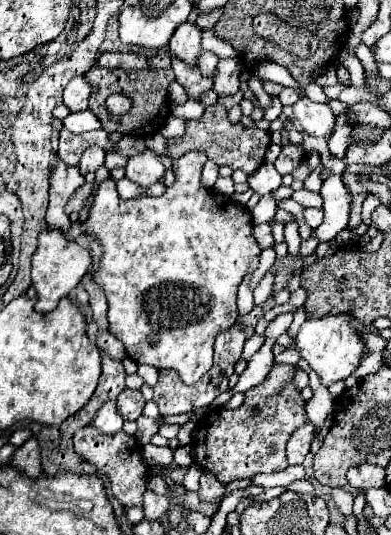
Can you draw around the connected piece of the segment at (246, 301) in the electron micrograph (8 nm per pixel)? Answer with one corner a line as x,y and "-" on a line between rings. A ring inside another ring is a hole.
249,270
249,274
243,278
241,286
239,286
239,300
237,300
237,306
239,306
239,316
245,316
251,308
253,308
253,290
251,290
251,278
253,278
253,272
255,270

